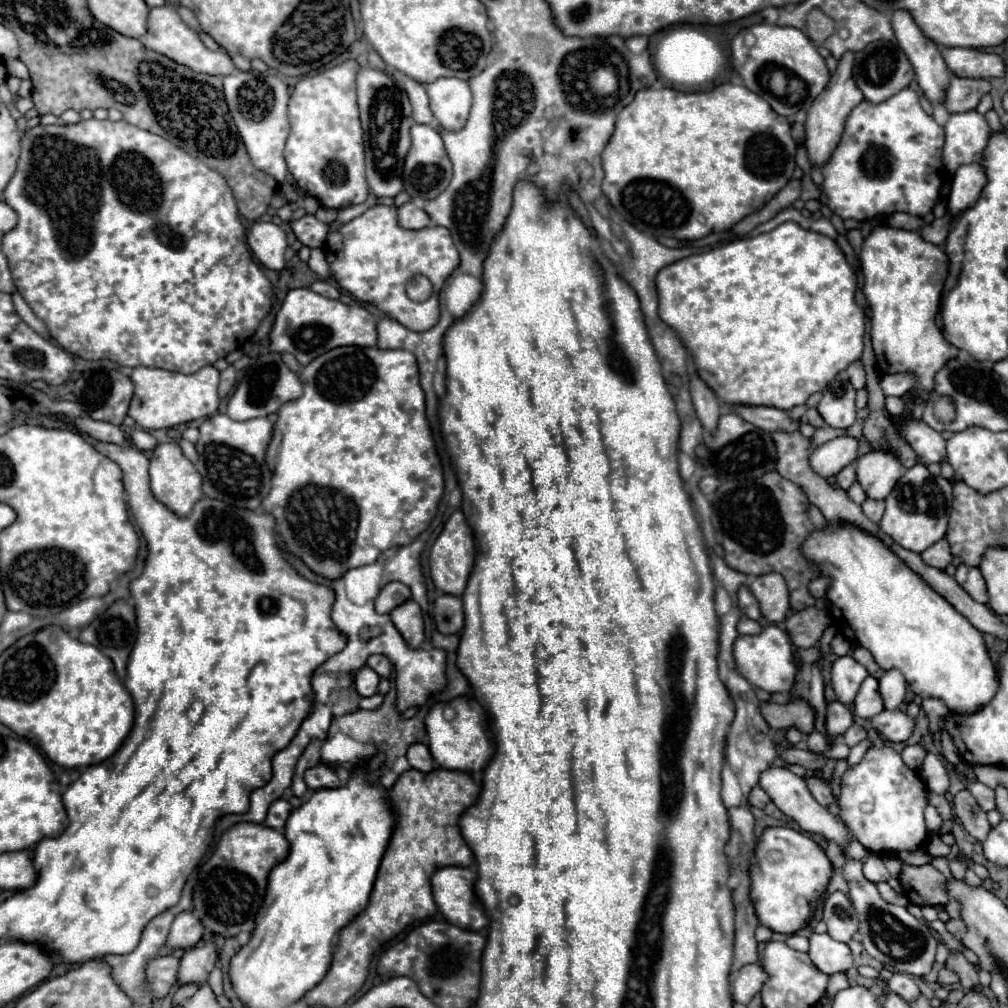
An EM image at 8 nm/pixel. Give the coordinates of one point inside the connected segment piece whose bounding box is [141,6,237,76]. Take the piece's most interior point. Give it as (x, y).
(167, 33)

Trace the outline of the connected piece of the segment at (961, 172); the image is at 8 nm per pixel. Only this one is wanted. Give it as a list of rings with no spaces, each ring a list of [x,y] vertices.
[[[981,160],[973,164],[959,166],[959,170],[953,176],[951,194],[949,194],[949,210],[953,216],[963,212],[965,208],[973,206],[981,194],[981,190],[987,184],[987,174],[981,164]]]

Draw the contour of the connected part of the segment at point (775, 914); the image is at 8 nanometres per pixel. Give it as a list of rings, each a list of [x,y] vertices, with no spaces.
[[[767,828],[755,848],[757,862],[751,866],[751,900],[757,918],[773,932],[795,934],[805,928],[817,908],[821,894],[827,890],[833,864],[827,854],[809,836],[793,828]]]

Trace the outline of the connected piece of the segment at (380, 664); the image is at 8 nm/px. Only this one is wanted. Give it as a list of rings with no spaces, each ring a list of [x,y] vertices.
[[[377,654],[369,656],[367,666],[373,668],[381,678],[389,678],[389,674],[391,674],[391,662],[385,656],[377,656]]]

